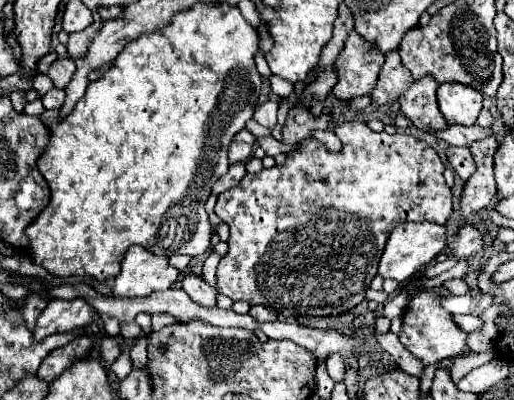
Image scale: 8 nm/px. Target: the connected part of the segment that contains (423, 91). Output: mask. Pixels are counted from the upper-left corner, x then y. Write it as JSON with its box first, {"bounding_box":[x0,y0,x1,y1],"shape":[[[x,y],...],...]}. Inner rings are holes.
{"bounding_box":[401,79,447,133],"shape":[[[421,79],[419,83],[413,83],[401,97],[401,113],[411,119],[411,123],[417,129],[423,129],[427,133],[437,133],[447,129],[447,121],[443,119],[439,107],[437,107],[437,83],[435,79]]]}

